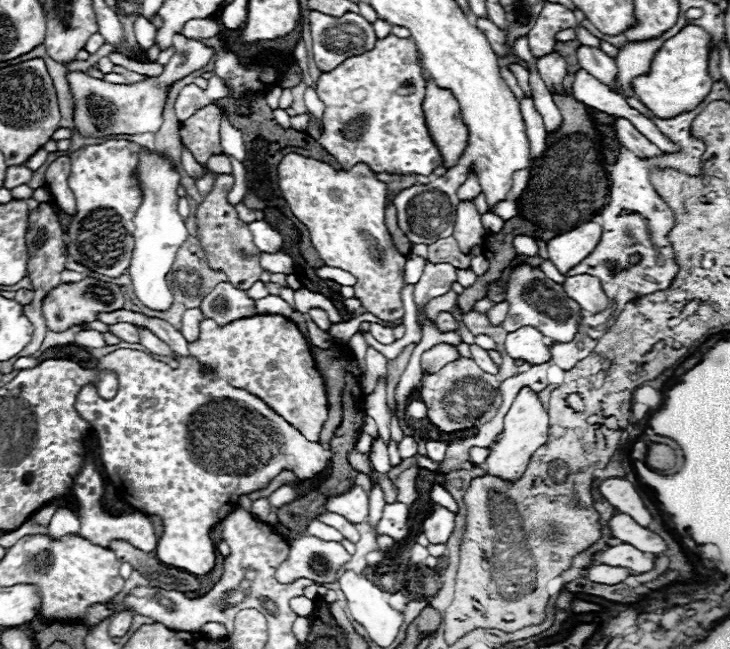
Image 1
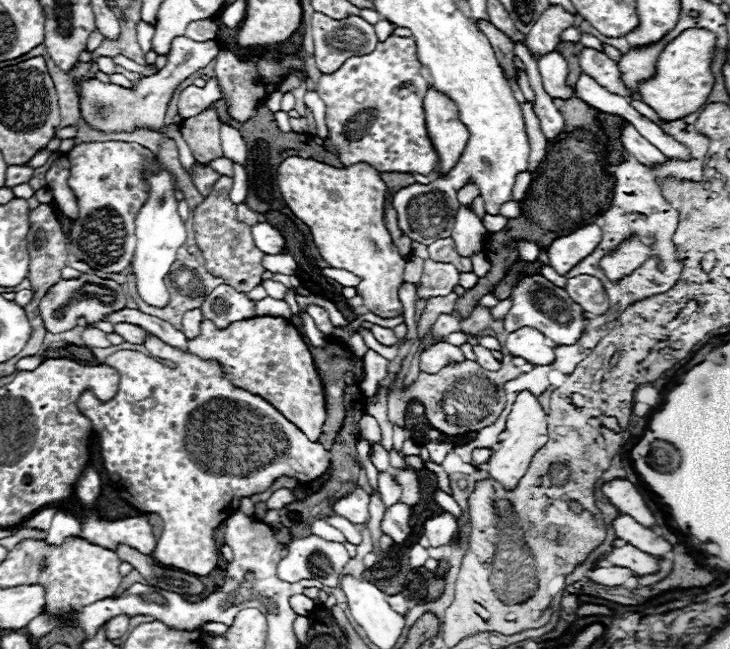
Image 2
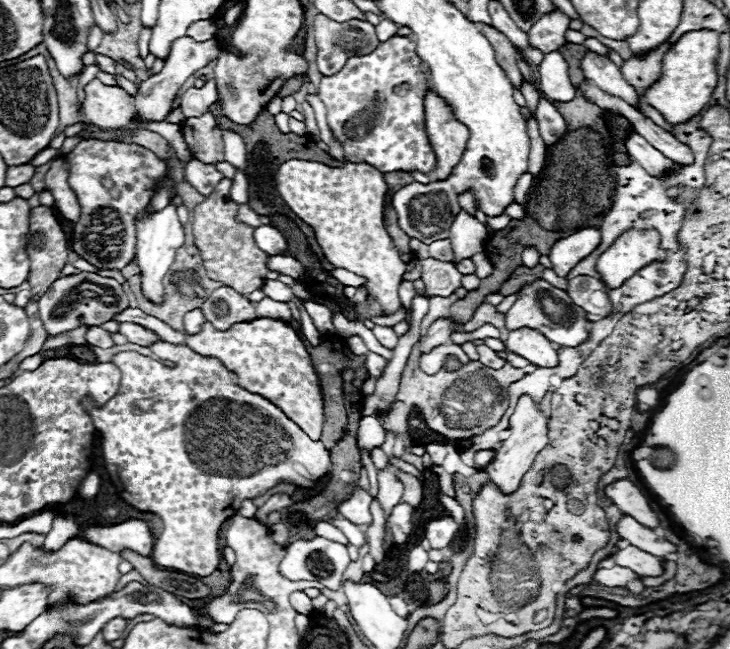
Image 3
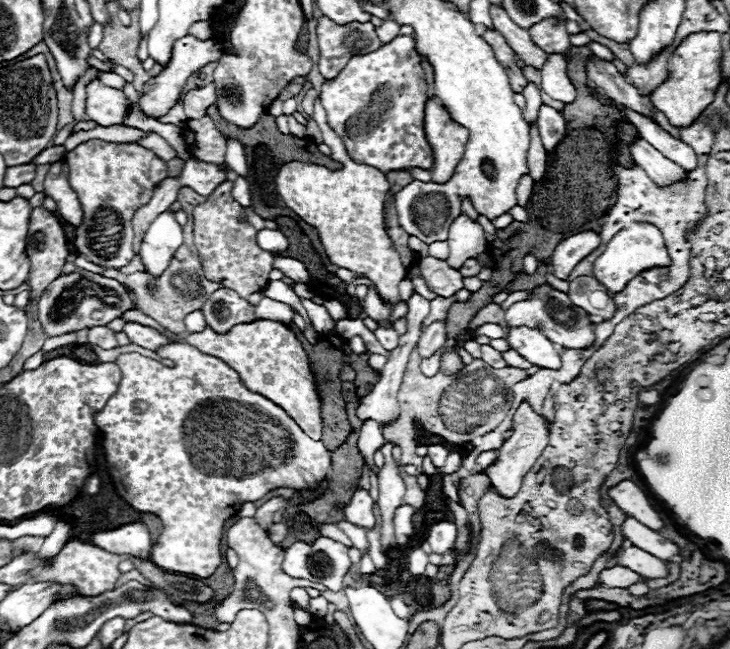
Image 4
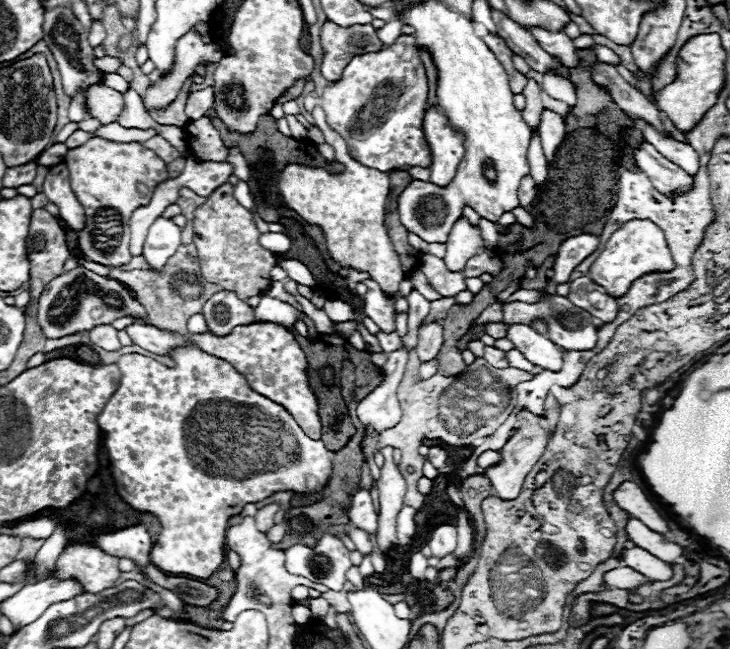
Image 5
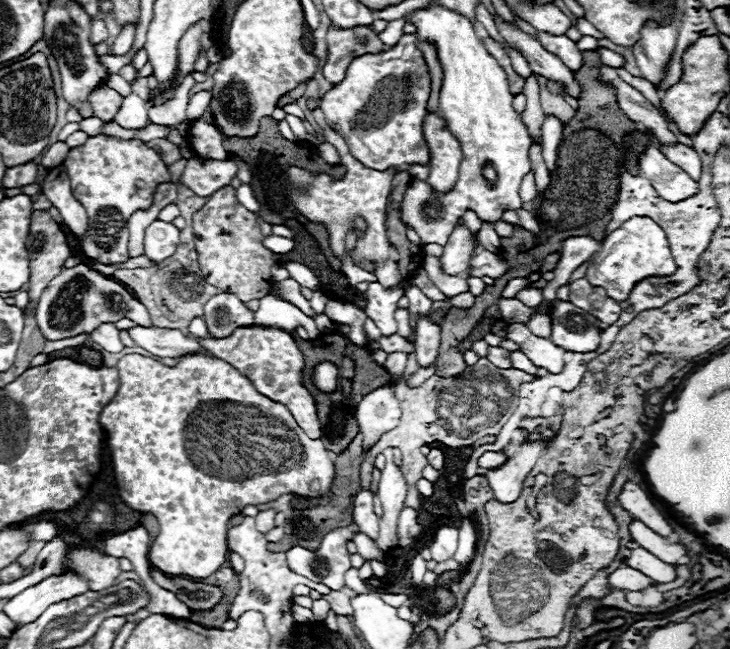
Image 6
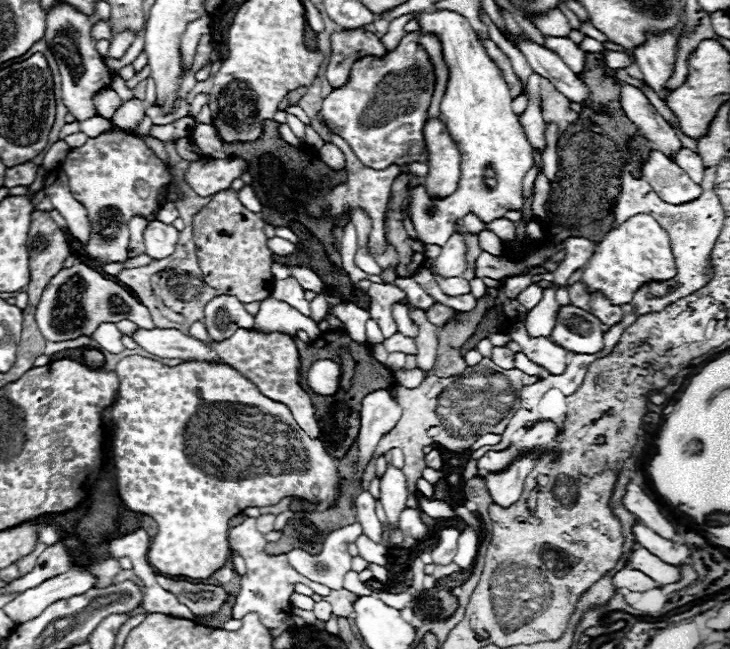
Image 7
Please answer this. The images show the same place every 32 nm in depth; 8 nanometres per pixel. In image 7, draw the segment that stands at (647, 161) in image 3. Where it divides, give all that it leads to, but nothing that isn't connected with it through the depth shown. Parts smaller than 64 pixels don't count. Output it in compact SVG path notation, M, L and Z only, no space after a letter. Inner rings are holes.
M658 150L650 152L648 162L642 166L642 176L664 202L674 206L692 202L702 194L702 188L694 184L678 164L670 162Z

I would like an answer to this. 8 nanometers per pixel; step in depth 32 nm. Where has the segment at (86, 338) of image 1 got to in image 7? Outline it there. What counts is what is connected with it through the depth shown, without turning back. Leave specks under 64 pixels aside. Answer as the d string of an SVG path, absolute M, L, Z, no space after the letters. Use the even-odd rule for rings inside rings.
M106 322L106 324L100 324L96 328L96 332L92 334L92 338L100 344L102 350L106 352L112 352L112 354L120 354L124 350L122 346L122 334L120 330L116 328L116 324L112 322Z

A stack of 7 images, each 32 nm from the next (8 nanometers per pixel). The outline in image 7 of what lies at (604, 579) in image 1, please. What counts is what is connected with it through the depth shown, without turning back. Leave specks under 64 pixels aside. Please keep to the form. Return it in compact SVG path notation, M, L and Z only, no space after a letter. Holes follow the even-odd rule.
M630 568L616 572L612 582L616 588L628 588L632 592L646 592L650 588L658 588L658 584L650 576L642 574L640 570L630 570Z

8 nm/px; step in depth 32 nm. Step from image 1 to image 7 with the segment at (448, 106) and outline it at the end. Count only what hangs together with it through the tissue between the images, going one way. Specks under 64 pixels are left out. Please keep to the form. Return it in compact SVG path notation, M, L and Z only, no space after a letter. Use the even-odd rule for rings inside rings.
M428 118L428 124L424 126L424 138L430 166L424 178L426 192L430 198L446 198L458 188L460 152L442 120Z

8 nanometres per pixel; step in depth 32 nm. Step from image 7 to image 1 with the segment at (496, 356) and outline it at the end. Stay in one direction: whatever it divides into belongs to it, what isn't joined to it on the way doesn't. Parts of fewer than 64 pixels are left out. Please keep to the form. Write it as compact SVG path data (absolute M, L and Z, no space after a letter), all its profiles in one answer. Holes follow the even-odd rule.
M472 344L472 346L470 346L470 352L472 352L476 364L478 364L484 372L490 372L490 374L496 374L496 372L498 372L498 366L496 366L494 360L488 356L488 350L484 350L484 348Z

